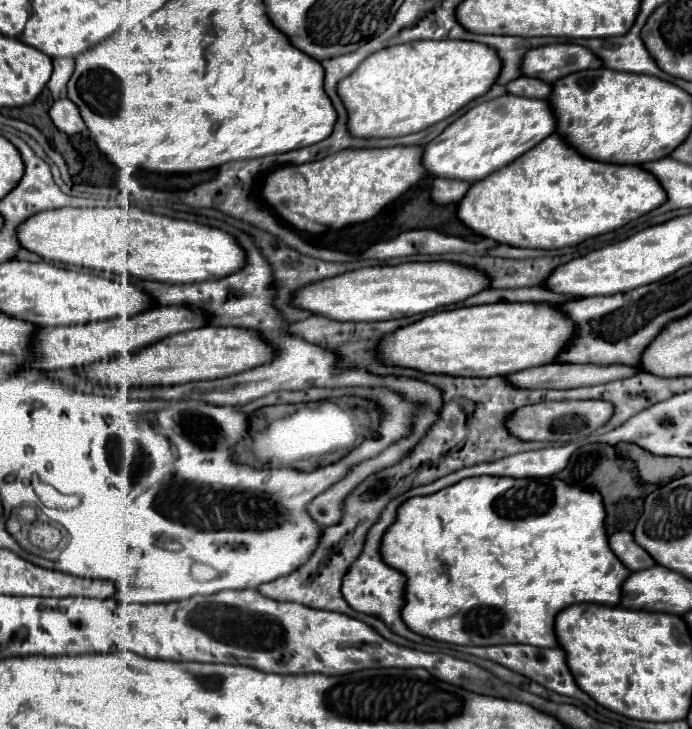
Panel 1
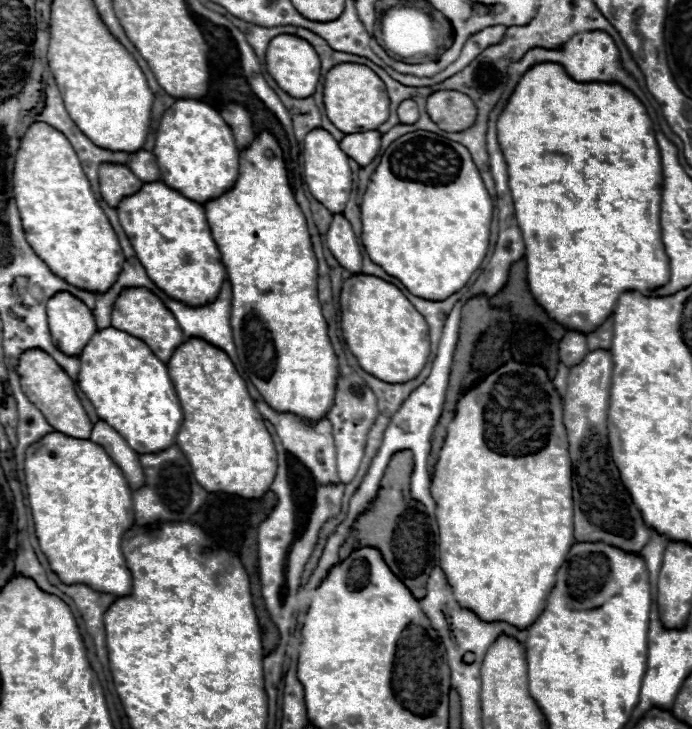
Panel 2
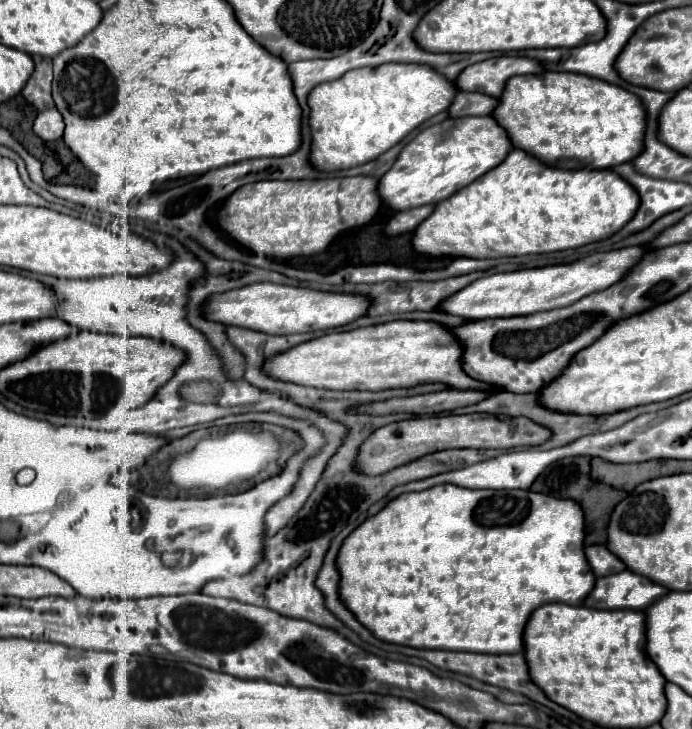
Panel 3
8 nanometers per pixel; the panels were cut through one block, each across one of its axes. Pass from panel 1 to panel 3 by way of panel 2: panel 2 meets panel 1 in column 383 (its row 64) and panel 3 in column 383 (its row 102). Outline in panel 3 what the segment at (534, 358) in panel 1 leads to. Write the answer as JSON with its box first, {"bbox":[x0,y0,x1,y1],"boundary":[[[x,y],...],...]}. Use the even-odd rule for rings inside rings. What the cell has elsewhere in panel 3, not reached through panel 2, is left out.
{"bbox":[262,320,480,390],"boundary":[[[396,320],[302,342],[268,358],[262,370],[274,380],[322,390],[410,388],[428,380],[448,380],[444,384],[458,390],[479,389],[480,382],[462,370],[460,358],[462,346],[448,328],[422,320]]]}

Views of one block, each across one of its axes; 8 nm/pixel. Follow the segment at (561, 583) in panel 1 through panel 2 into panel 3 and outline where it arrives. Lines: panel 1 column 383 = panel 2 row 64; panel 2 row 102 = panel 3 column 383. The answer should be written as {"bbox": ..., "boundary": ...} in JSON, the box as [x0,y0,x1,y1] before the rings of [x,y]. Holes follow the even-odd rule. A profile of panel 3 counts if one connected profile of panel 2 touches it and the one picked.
{"bbox":[336,484,594,652],"boundary":[[[452,484],[434,486],[430,490],[400,494],[390,500],[378,514],[366,518],[352,534],[342,542],[336,568],[340,572],[340,600],[356,616],[356,620],[368,628],[378,640],[388,644],[400,644],[410,648],[430,648],[430,650],[466,650],[466,652],[522,652],[522,630],[528,616],[544,606],[546,602],[566,602],[570,606],[580,606],[582,600],[594,588],[594,576],[584,556],[584,514],[578,502],[560,500],[546,494],[536,494],[530,490],[468,490]]]}

